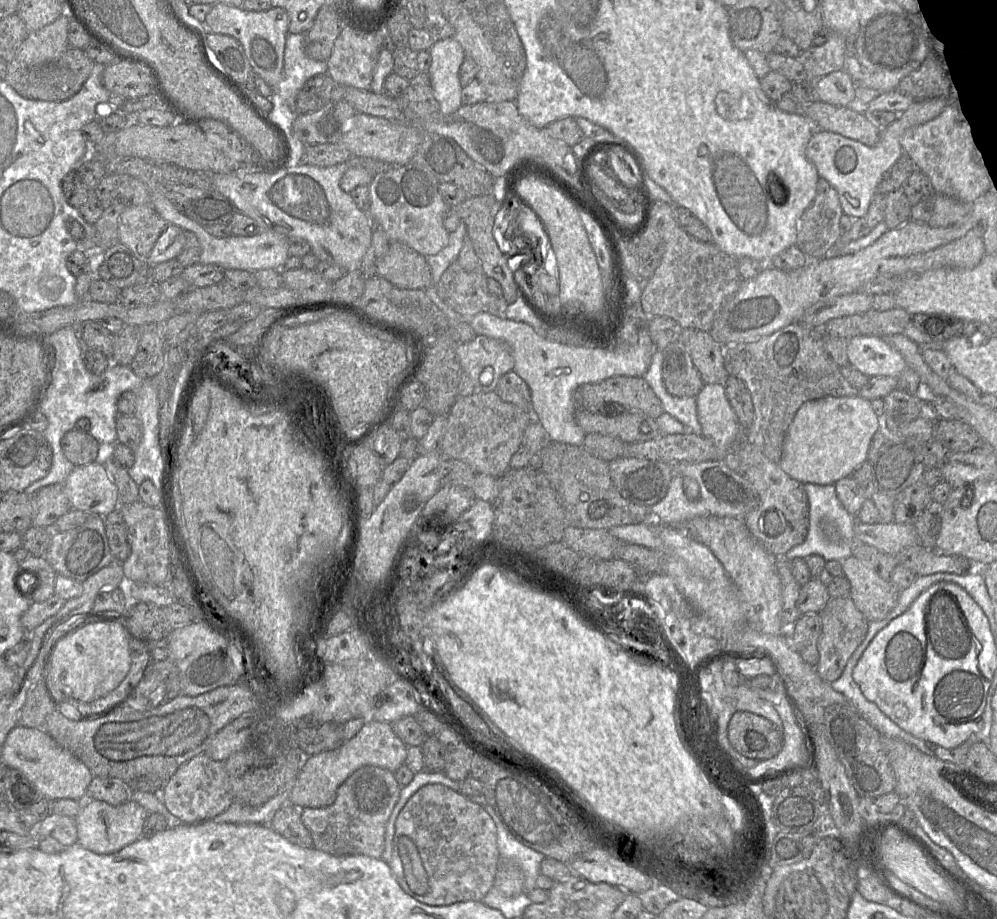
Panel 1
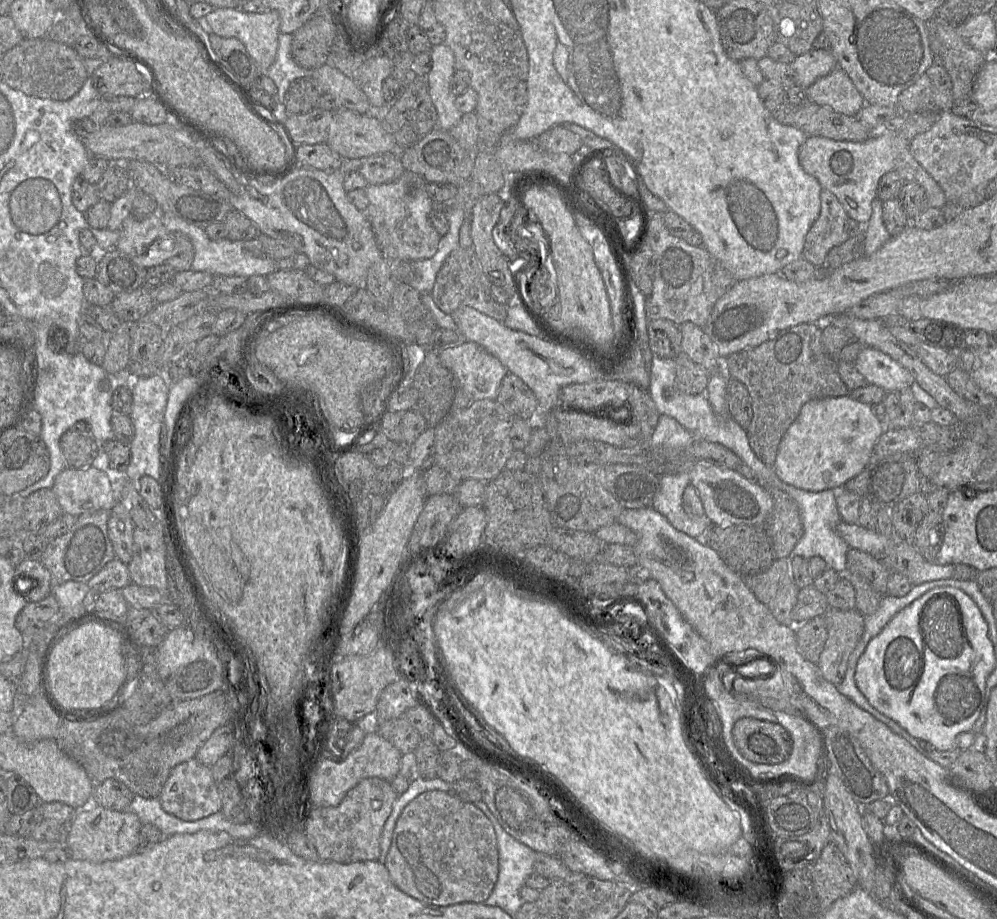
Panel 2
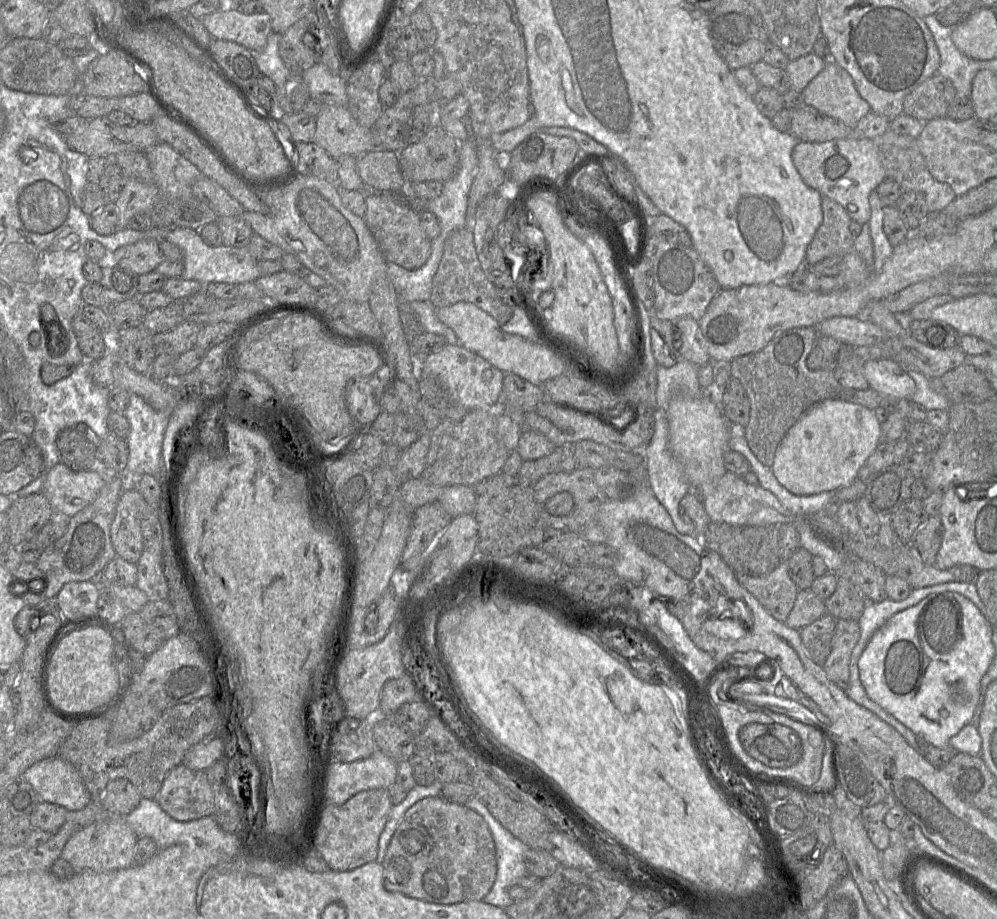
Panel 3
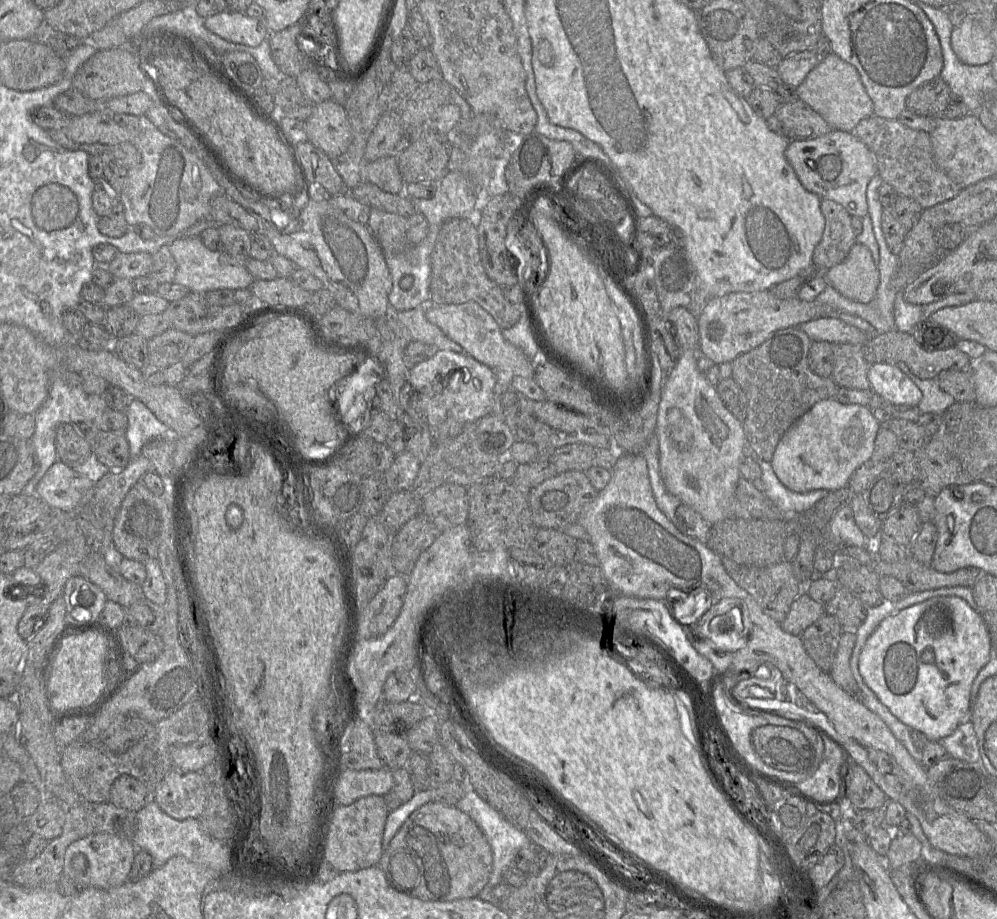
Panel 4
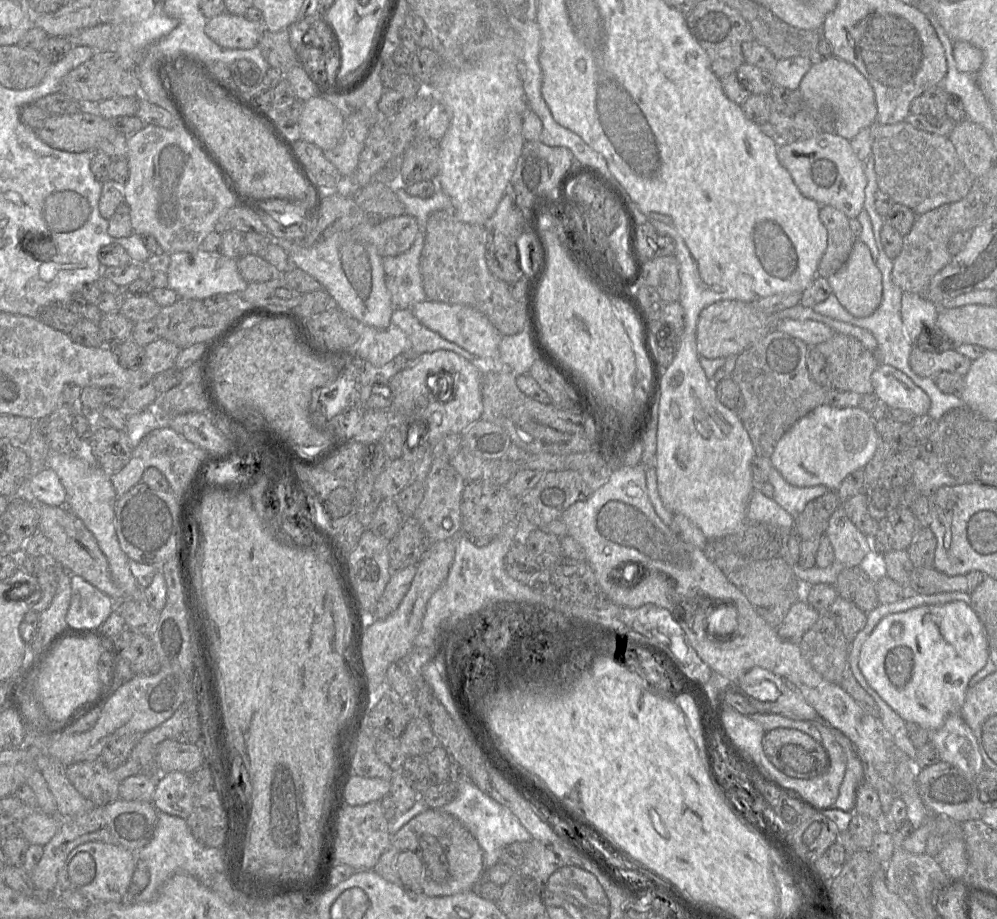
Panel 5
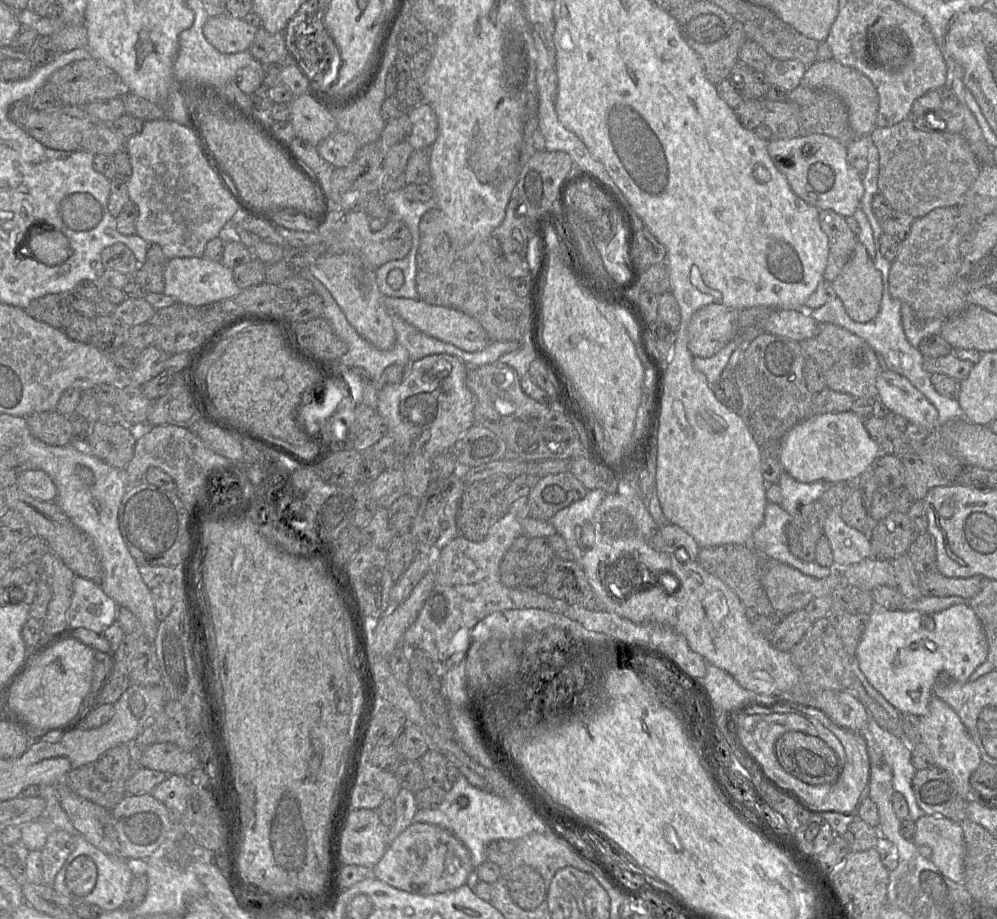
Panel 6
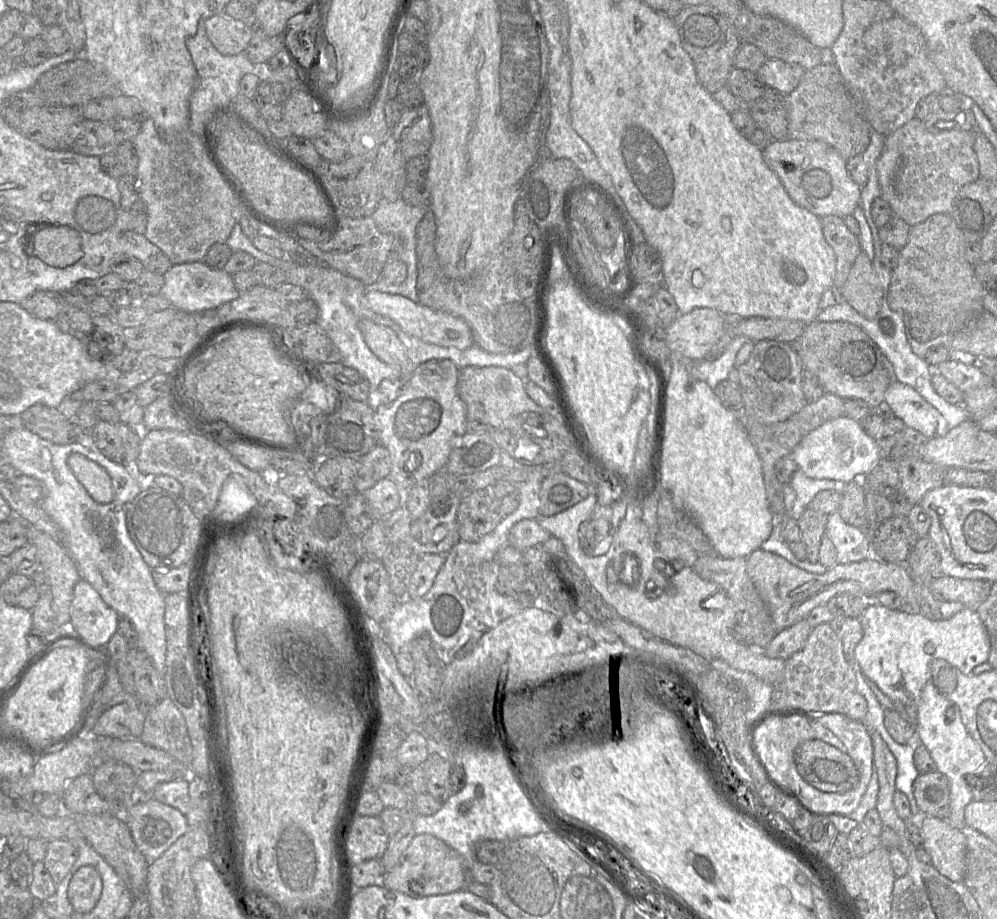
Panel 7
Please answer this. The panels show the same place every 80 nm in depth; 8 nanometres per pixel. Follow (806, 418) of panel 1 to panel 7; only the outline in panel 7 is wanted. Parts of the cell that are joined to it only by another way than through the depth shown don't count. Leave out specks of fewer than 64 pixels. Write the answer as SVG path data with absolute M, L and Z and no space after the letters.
M842 416L829 420L808 433L788 456L791 456L806 476L834 480L841 485L866 476L881 458L882 452L863 430L860 422Z

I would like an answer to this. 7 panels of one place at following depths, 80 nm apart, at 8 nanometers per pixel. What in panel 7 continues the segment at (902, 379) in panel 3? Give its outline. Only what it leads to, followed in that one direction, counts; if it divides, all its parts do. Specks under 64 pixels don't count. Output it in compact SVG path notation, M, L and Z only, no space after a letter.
M898 380L887 388L884 400L906 427L914 428L926 439L945 436L950 430L947 421L934 406L914 388Z

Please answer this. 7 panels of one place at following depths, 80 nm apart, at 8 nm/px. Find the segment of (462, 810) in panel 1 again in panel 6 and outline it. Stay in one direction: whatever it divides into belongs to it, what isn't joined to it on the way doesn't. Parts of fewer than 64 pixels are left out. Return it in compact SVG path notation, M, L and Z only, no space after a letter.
M412 823L387 848L373 867L376 879L409 893L433 895L466 884L473 870L471 853L452 832L430 823Z

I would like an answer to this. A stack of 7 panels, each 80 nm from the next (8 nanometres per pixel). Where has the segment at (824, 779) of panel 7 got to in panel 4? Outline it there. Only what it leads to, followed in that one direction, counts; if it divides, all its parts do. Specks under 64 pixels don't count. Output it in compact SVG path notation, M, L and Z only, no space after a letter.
M763 725L752 731L751 742L758 756L774 769L800 774L813 774L819 766L815 765L813 746L797 729L785 726Z

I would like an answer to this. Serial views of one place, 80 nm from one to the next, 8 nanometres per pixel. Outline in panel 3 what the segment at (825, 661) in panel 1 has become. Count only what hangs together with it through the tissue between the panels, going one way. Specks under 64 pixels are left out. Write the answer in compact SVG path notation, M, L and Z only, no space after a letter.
M837 620L831 653L822 668L827 677L844 691L850 679L850 658L859 638L858 621Z

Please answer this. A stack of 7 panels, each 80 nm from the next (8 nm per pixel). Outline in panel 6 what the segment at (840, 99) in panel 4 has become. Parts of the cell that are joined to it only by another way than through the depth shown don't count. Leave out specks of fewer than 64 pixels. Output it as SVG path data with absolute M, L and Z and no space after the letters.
M834 59L815 61L807 66L801 83L804 86L817 89L827 89L837 94L848 111L850 126L856 137L867 136L876 127L879 97L872 82L861 72L844 66Z

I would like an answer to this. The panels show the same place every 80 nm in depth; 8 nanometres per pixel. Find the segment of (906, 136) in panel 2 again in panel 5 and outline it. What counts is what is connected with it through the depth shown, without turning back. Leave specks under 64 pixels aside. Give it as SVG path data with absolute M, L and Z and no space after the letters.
M819 132L802 141L778 142L777 157L790 173L801 194L820 206L832 206L849 219L858 217L864 209L867 185L864 162L858 159L849 140L835 132Z

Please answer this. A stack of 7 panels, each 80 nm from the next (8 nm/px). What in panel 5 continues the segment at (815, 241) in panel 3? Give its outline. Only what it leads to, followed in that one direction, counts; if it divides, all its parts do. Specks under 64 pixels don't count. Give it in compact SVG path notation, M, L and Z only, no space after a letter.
M821 206L820 220L827 229L827 247L818 265L818 275L827 279L848 260L857 238L853 235L849 218L832 206Z

